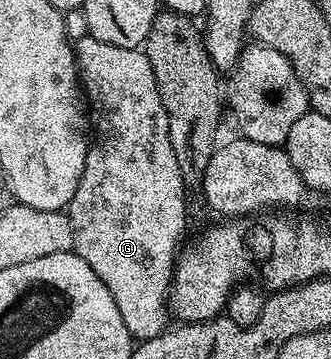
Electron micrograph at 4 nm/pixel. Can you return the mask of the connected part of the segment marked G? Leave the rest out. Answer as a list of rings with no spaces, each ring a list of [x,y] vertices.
[[[90,34],[73,40],[72,46],[82,90],[92,108],[92,123],[93,126],[94,123],[98,126],[98,132],[95,135],[93,132],[92,135],[90,151],[86,155],[84,173],[80,177],[80,185],[76,185],[76,193],[68,208],[72,237],[74,238],[72,250],[75,255],[88,261],[92,273],[96,273],[96,277],[100,277],[100,281],[104,281],[104,285],[108,285],[108,293],[112,293],[112,301],[116,301],[116,309],[120,309],[120,317],[124,317],[124,325],[128,325],[131,339],[135,341],[151,339],[160,334],[161,331],[167,330],[172,319],[172,312],[168,306],[170,284],[174,282],[174,265],[178,262],[180,248],[183,246],[182,234],[186,231],[186,190],[188,190],[188,184],[180,173],[180,165],[176,165],[176,153],[172,153],[172,137],[168,137],[168,113],[164,109],[164,101],[160,101],[160,89],[156,85],[156,73],[152,73],[152,65],[148,61],[145,50],[137,47],[108,45],[108,41],[100,41]]]

